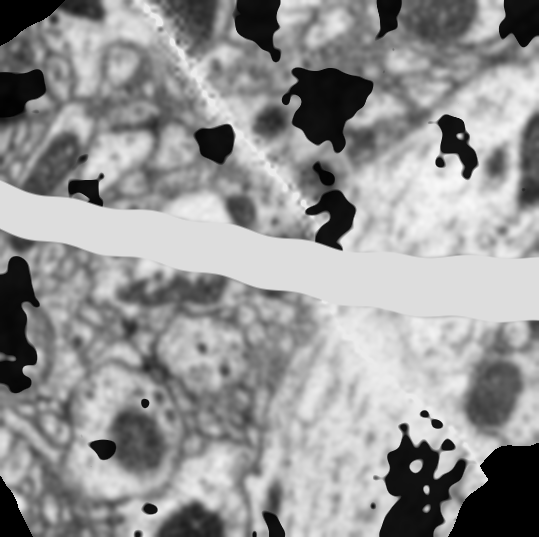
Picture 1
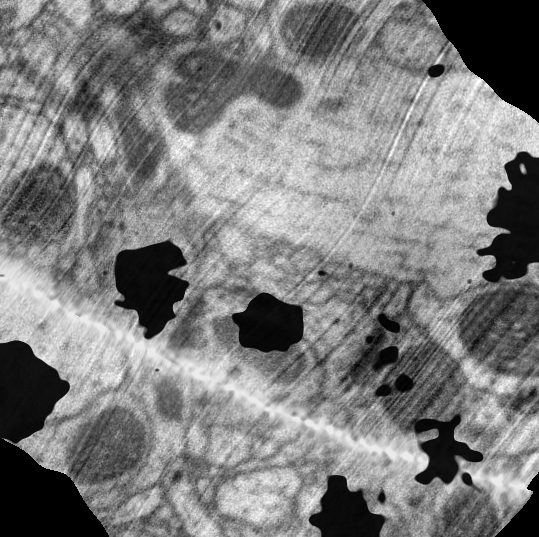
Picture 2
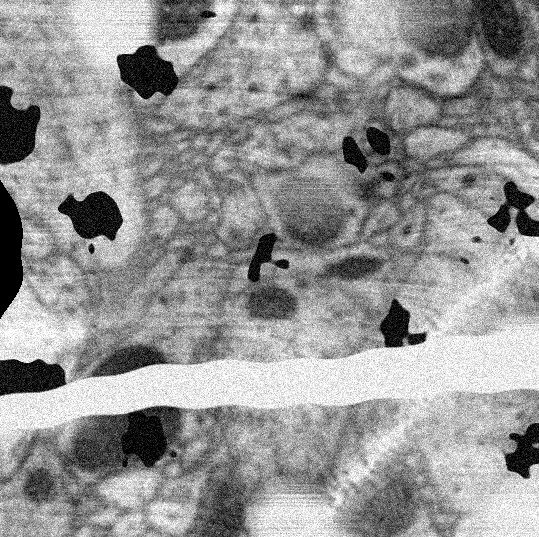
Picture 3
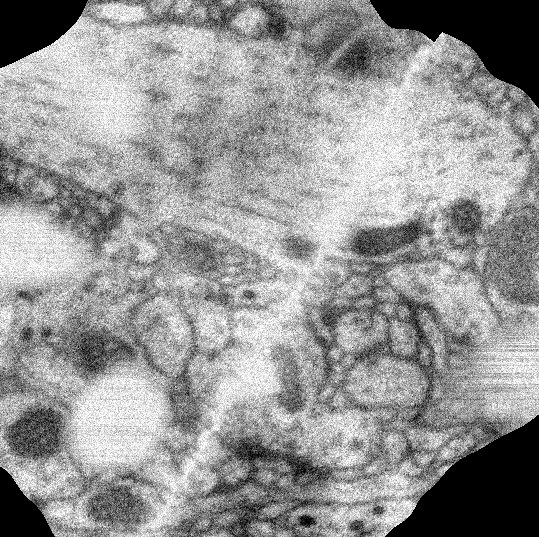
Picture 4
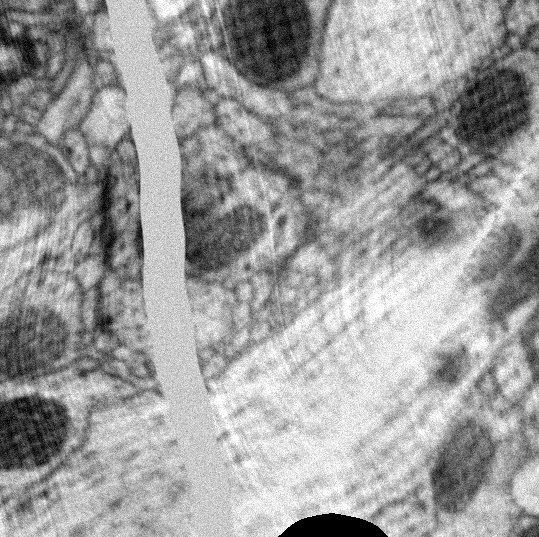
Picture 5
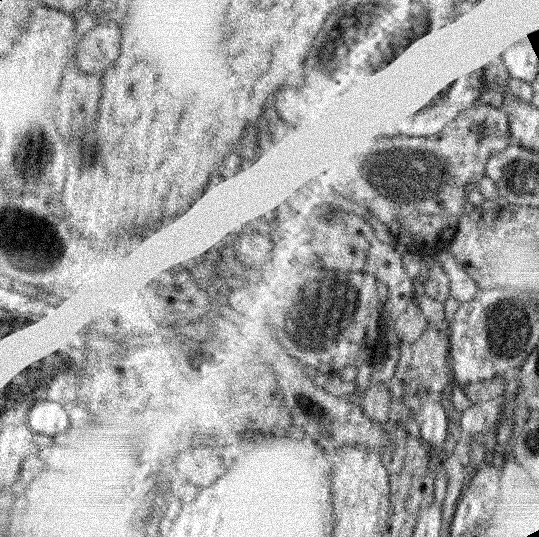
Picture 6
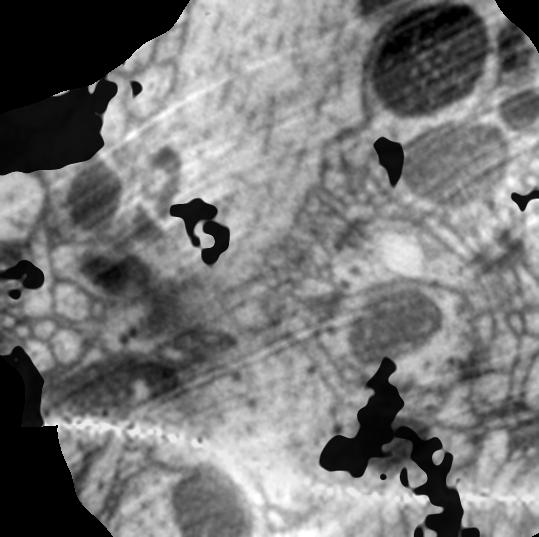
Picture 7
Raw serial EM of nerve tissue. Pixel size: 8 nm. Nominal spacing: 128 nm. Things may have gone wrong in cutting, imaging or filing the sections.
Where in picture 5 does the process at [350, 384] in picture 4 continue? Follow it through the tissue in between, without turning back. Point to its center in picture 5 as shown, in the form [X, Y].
[25, 333]

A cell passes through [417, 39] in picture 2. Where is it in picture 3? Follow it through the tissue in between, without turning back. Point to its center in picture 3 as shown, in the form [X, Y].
[30, 239]

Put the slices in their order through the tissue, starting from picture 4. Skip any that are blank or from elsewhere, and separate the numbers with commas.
4, 1, 5, 2, 7, 6, 3

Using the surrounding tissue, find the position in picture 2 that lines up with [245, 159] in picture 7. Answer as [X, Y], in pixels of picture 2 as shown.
[387, 193]

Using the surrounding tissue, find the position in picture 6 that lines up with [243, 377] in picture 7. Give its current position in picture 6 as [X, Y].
[172, 385]

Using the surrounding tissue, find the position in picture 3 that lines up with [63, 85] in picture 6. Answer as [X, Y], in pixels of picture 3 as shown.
[40, 292]

